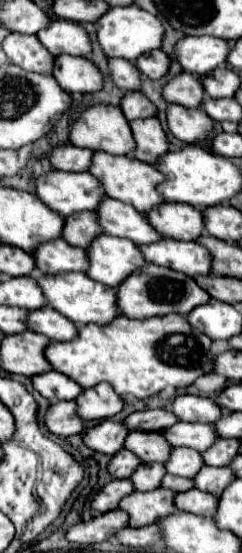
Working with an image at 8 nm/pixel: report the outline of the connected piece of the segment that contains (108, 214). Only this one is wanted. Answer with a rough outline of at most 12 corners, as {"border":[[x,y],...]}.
{"border":[[103,199],[97,215],[103,231],[137,245],[163,239],[143,211]]}

